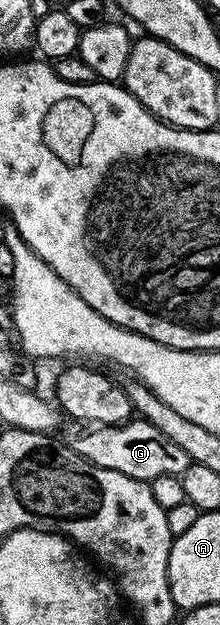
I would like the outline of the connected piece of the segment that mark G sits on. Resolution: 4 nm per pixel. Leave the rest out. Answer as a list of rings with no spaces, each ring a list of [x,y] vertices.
[[[128,420],[120,426],[95,426],[80,438],[78,429],[80,430],[78,425],[71,424],[65,442],[81,457],[97,464],[97,468],[109,468],[148,484],[157,476],[181,476],[192,463],[191,458],[185,456],[185,451],[173,444],[173,440],[169,440],[162,432],[157,432],[153,424],[142,420]]]

